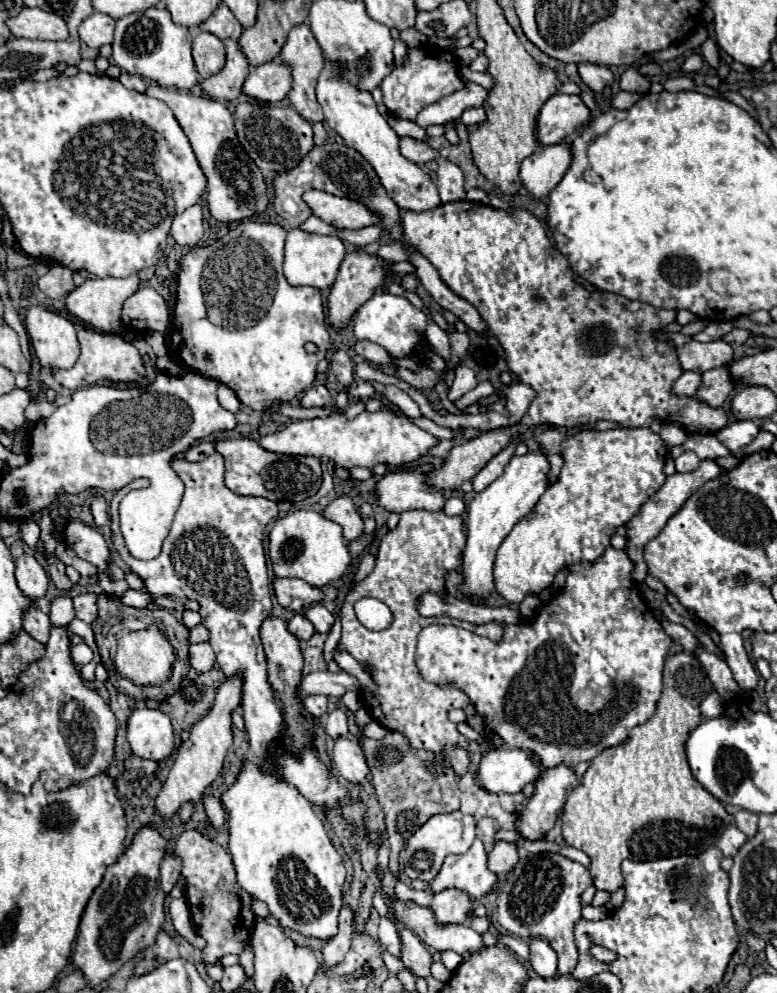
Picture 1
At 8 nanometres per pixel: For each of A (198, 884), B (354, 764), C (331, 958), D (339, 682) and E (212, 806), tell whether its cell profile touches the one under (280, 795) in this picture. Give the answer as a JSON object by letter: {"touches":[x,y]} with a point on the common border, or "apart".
{"A":{"touches":[235,875]},"B":"apart","C":{"touches":[337,924]},"D":"apart","E":{"touches":[224,809]}}

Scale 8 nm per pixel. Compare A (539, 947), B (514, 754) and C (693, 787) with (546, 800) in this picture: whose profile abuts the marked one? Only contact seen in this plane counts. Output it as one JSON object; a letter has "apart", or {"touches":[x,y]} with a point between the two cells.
{"A":"apart","B":{"touches":[539,777]},"C":{"touches":[567,794]}}

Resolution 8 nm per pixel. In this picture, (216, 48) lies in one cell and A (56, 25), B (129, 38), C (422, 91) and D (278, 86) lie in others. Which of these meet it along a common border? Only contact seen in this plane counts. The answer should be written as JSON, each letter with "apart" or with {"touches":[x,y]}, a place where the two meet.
{"A":"apart","B":{"touches":[193,57]},"C":"apart","D":"apart"}

